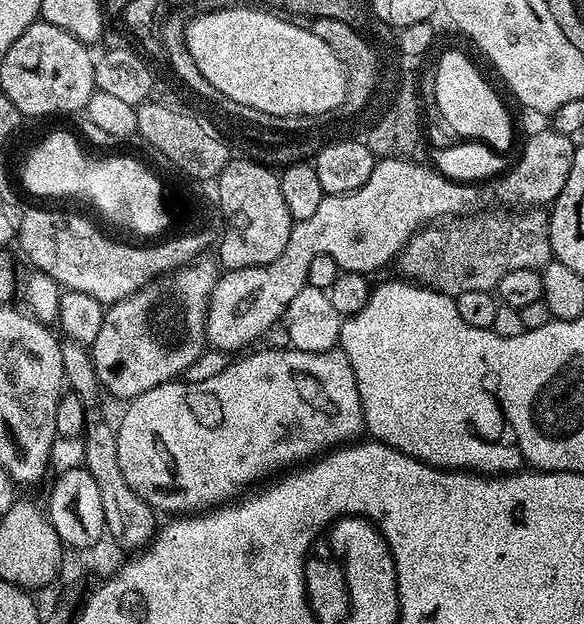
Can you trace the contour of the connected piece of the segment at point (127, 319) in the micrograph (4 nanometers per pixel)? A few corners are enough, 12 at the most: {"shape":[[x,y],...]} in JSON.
{"shape":[[201,257],[105,310],[96,381],[131,401],[206,350]]}

